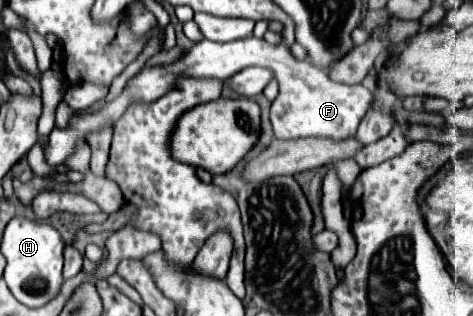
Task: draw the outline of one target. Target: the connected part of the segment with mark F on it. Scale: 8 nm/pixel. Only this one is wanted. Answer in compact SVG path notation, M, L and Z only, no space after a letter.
M245 37L229 43L211 43L207 39L195 43L189 51L185 51L177 61L165 67L147 67L137 77L133 77L123 93L109 101L105 107L95 113L87 113L69 121L67 129L55 127L49 135L49 143L45 147L45 161L51 169L65 165L65 161L77 151L77 143L87 143L89 135L99 133L105 125L113 125L121 119L121 115L135 103L153 103L167 95L179 79L219 79L227 81L235 73L245 67L267 65L275 69L275 79L279 83L279 97L271 105L271 123L277 139L299 139L299 137L331 137L331 139L347 139L353 137L363 115L371 105L371 89L365 85L343 85L331 81L323 71L315 69L307 61L297 61L289 47L267 45L265 39Z

